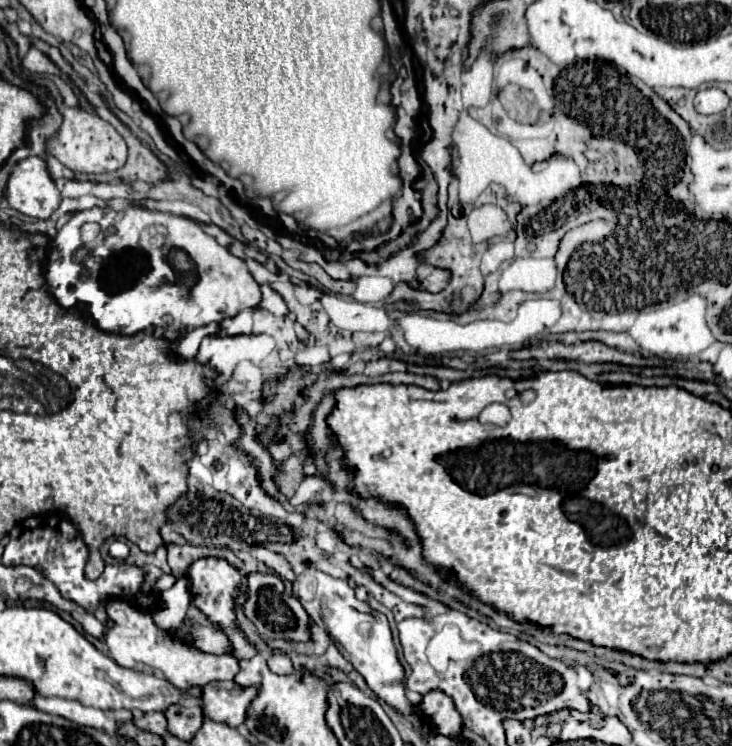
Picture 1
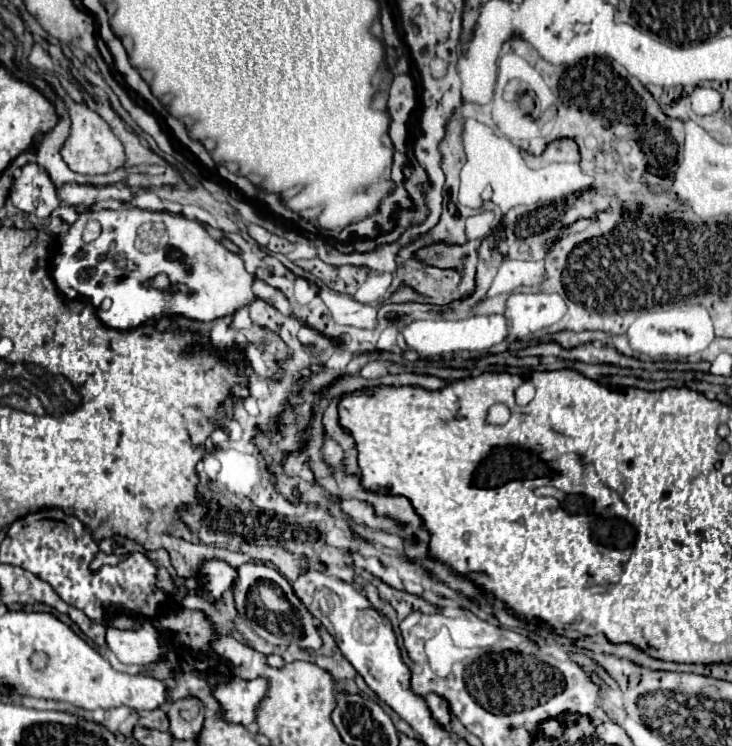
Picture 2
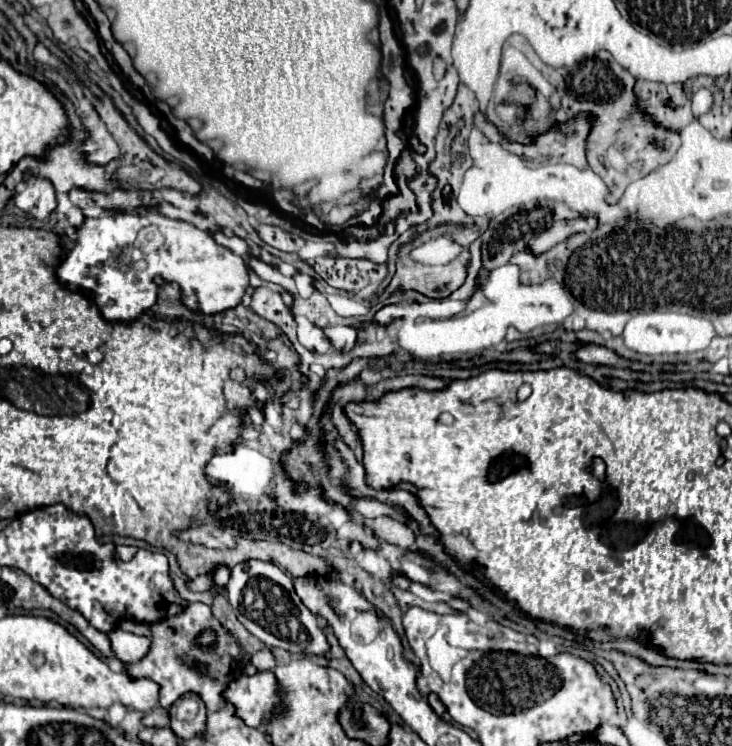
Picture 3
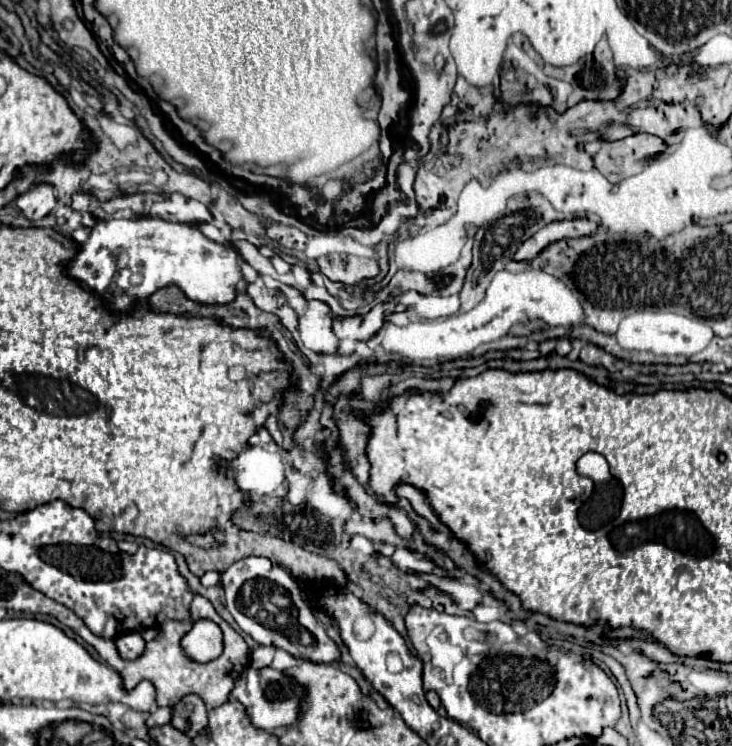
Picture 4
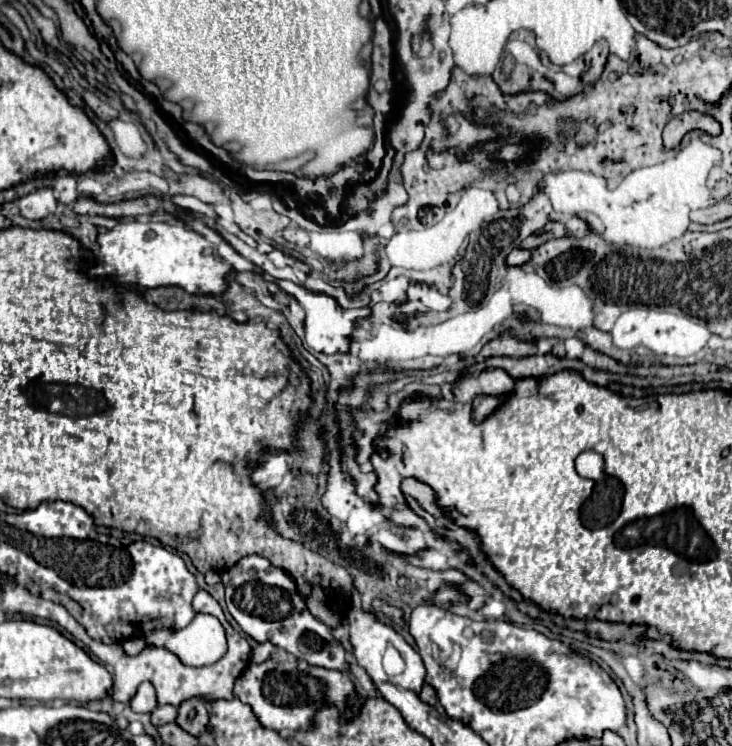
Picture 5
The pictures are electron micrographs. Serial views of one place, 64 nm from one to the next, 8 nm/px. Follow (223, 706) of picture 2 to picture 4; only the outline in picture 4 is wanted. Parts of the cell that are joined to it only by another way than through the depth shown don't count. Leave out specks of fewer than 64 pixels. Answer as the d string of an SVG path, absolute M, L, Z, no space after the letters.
M246 668L238 676L232 690L232 698L236 698L246 708L250 722L262 730L276 730L276 728L294 724L298 718L298 706L300 706L302 694L304 694L304 688L300 688L292 678L284 676L274 668L262 668L262 670Z

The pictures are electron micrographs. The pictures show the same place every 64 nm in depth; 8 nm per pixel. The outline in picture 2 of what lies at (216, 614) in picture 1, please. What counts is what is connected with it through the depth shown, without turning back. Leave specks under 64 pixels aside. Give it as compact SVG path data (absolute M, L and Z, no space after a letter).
M206 560L198 568L200 588L206 594L210 604L216 604L226 590L232 588L238 572L222 560Z

